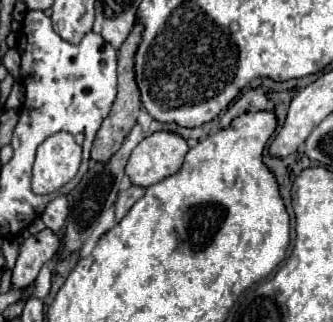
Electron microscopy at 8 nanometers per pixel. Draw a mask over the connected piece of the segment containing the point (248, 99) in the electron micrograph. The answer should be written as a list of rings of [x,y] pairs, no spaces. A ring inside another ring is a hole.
[[[261,87],[257,89],[249,89],[247,93],[243,93],[237,103],[233,103],[219,119],[219,129],[227,129],[231,125],[231,121],[243,113],[249,113],[249,111],[269,111],[273,109],[273,103],[267,99],[265,91]]]

